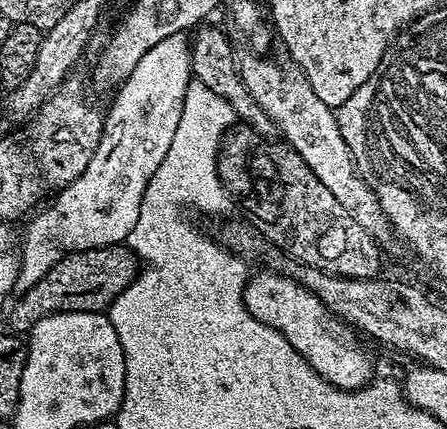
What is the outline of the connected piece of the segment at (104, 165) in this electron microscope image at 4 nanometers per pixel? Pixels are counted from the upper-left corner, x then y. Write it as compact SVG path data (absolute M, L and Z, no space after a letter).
M178 34L163 38L143 58L139 58L139 66L131 70L131 74L116 89L117 97L113 100L109 112L104 113L105 129L101 132L101 141L87 162L87 170L75 178L65 188L56 193L57 201L53 208L45 208L25 228L25 237L19 240L21 258L21 275L17 277L17 288L24 290L33 288L55 262L59 262L70 252L86 252L92 248L110 248L113 244L124 245L135 231L135 222L139 222L139 206L143 206L143 194L147 190L147 182L159 170L159 162L167 158L167 149L171 146L171 138L175 138L175 126L179 126L179 114L183 112L183 98L191 79L191 44L184 35Z

